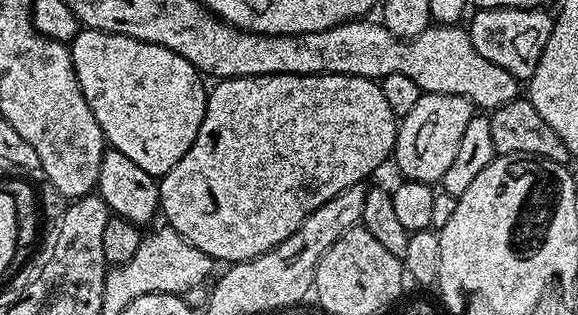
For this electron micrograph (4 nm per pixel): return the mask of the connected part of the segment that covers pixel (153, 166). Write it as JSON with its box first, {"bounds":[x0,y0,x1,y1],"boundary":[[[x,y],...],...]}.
{"bounds":[70,30,208,178],"boundary":[[[81,30],[72,39],[70,51],[78,86],[82,86],[82,94],[94,118],[98,118],[105,141],[126,154],[134,166],[157,178],[166,175],[176,165],[178,158],[190,150],[194,138],[198,138],[198,126],[202,126],[208,101],[201,73],[190,62],[186,62],[186,58],[174,54],[174,50],[166,50],[157,44],[142,42],[117,32]]]}

